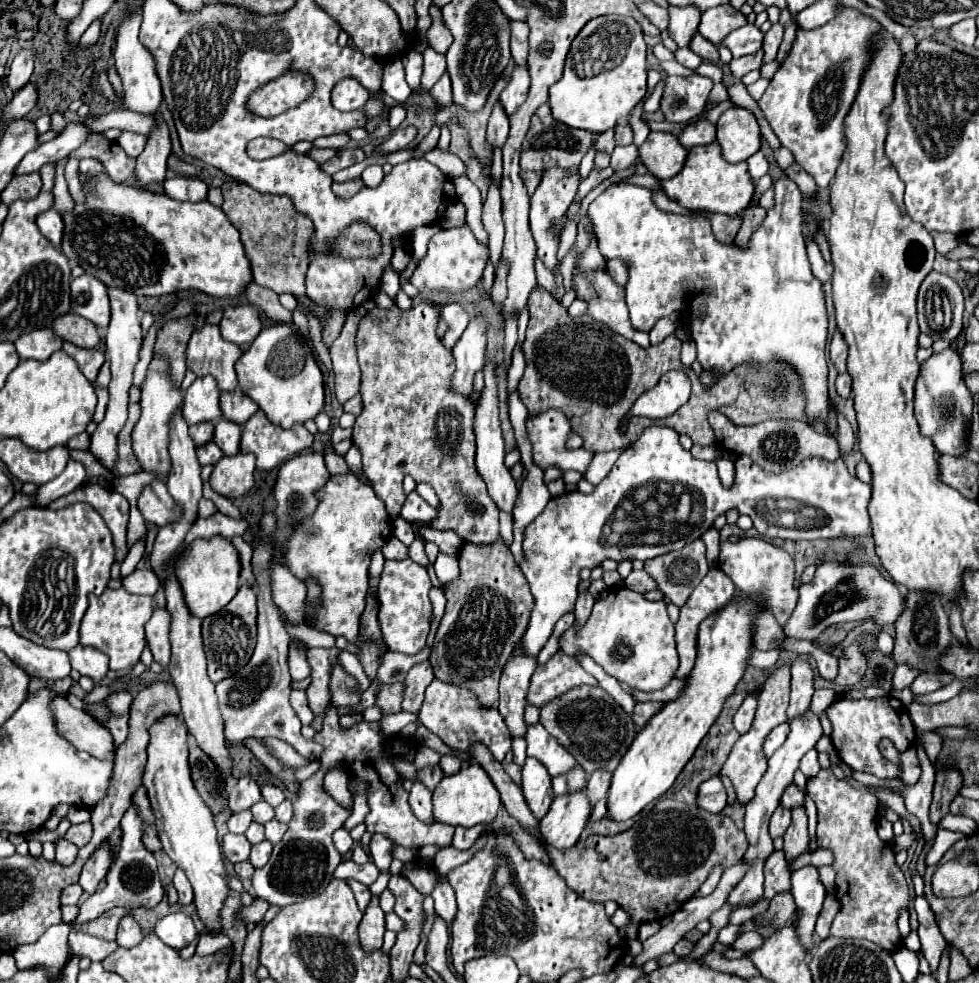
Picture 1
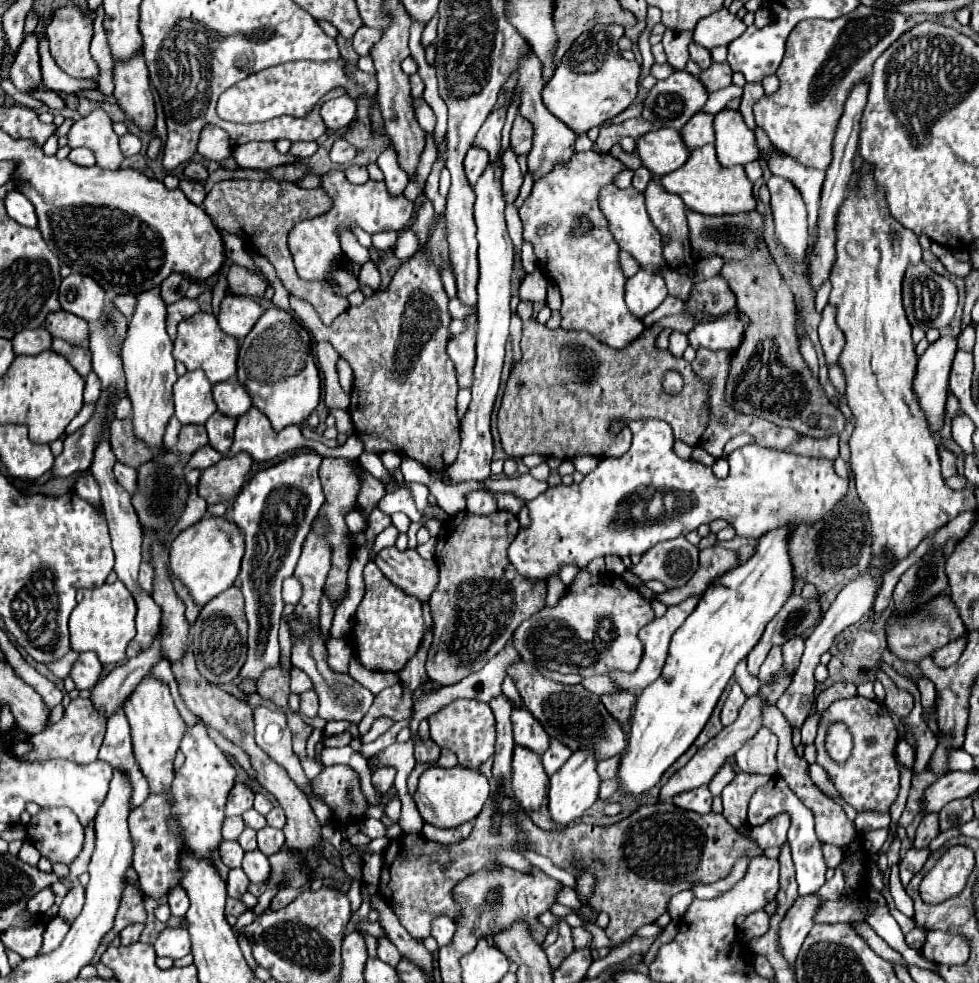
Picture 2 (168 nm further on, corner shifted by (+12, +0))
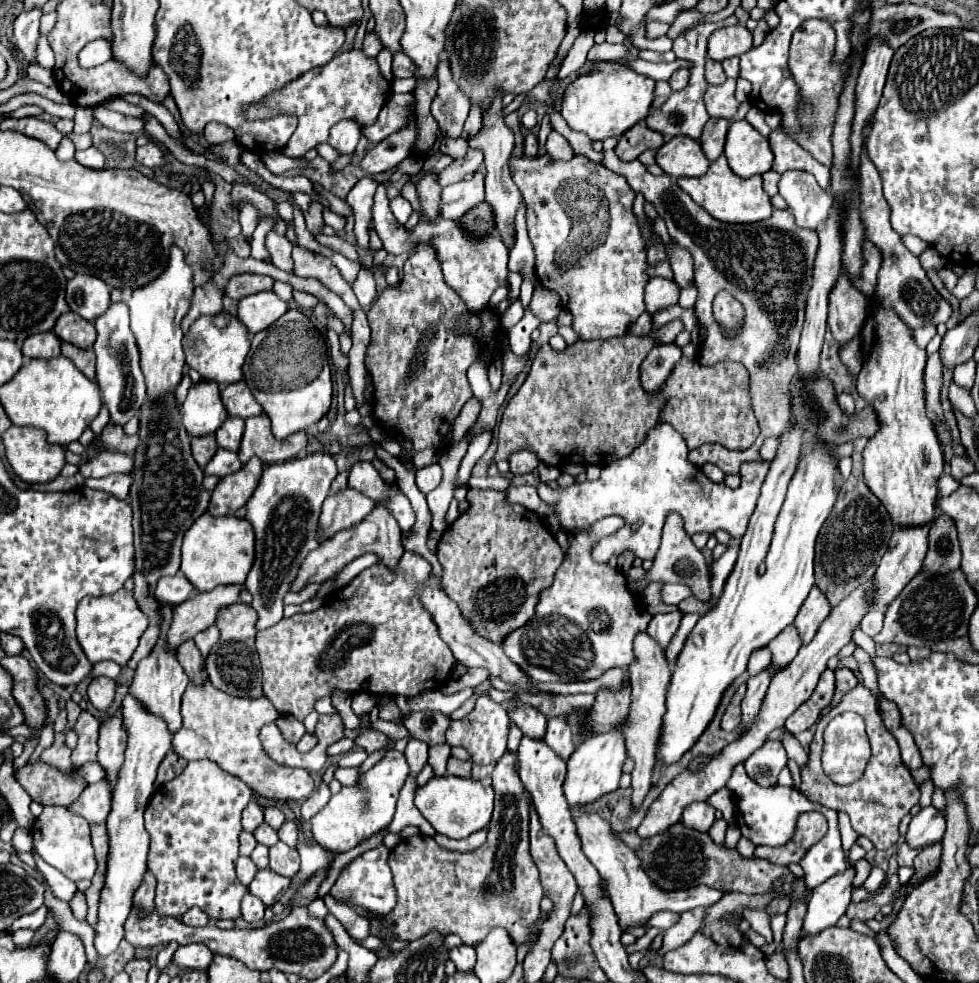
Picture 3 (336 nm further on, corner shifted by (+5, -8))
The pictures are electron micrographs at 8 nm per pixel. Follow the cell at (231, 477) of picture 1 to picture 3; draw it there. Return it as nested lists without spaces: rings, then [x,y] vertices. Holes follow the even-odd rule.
[[[252,457],[240,471],[222,477],[216,489],[212,491],[208,513],[234,515],[252,497],[260,477],[262,477],[262,461],[258,457]]]

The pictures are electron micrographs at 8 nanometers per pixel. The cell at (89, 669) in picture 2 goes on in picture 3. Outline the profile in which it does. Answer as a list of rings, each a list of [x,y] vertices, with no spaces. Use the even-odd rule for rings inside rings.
[[[94,677],[88,687],[88,699],[98,711],[108,711],[114,701],[116,685],[108,677]]]

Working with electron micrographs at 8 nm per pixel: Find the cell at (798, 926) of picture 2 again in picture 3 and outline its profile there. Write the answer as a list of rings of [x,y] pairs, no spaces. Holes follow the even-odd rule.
[[[848,867],[844,873],[838,873],[814,889],[812,899],[808,901],[808,913],[804,919],[804,929],[810,935],[832,927],[848,909],[852,895],[852,881],[856,869]]]

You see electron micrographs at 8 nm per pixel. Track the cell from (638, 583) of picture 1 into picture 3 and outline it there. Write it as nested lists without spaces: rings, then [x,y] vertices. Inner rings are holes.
[[[691,596],[681,601],[678,605],[678,608],[684,614],[693,613],[693,612],[697,612],[699,614],[706,614],[709,610],[711,610],[714,607],[717,601],[718,601],[718,598],[708,603],[704,603],[696,599],[694,596]]]

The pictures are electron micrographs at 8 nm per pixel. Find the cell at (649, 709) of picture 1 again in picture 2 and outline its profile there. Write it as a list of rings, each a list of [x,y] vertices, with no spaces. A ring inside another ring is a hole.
[[[613,693],[613,695],[603,695],[603,705],[607,707],[607,711],[611,715],[615,715],[615,719],[619,719],[621,723],[629,723],[631,721],[631,711],[633,705],[637,701],[637,697],[633,693]]]

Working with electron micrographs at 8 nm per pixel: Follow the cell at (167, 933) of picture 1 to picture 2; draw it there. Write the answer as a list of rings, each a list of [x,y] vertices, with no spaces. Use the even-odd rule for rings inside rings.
[[[165,927],[157,941],[155,941],[155,953],[157,957],[173,957],[181,959],[191,951],[191,941],[189,933],[185,927]]]

